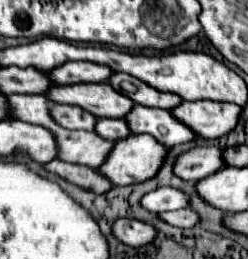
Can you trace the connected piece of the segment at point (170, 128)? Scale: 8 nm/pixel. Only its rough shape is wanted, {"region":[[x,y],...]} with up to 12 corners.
{"region":[[134,106],[134,134],[150,134],[168,148],[198,138],[170,110]]}

